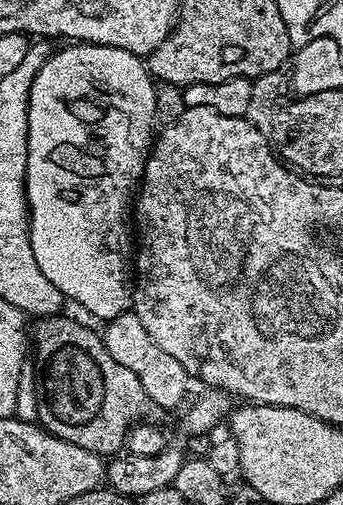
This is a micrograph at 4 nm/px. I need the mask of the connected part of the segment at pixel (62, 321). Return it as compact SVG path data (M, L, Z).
M48 314L33 326L38 425L61 440L69 440L69 444L77 444L77 448L89 448L89 452L100 456L114 456L124 449L129 427L150 419L147 417L153 413L151 397L125 364L117 364L109 356L107 345L98 333L65 315Z

